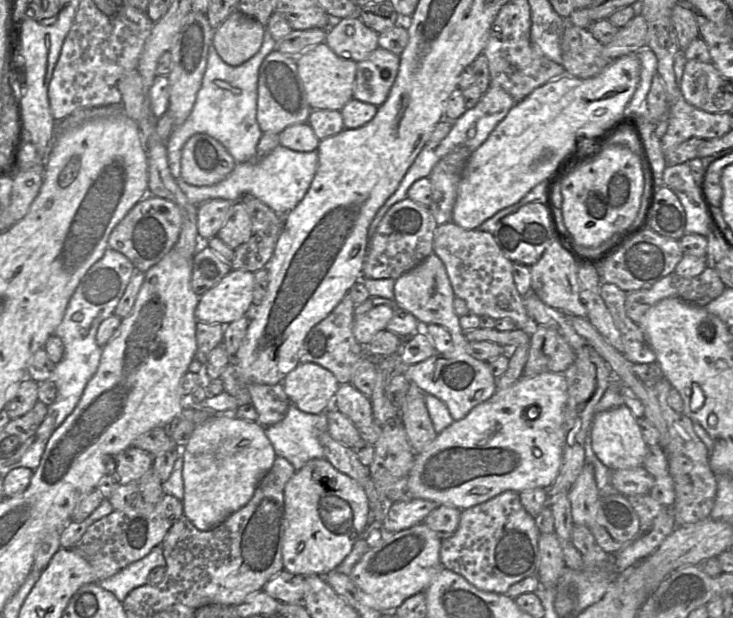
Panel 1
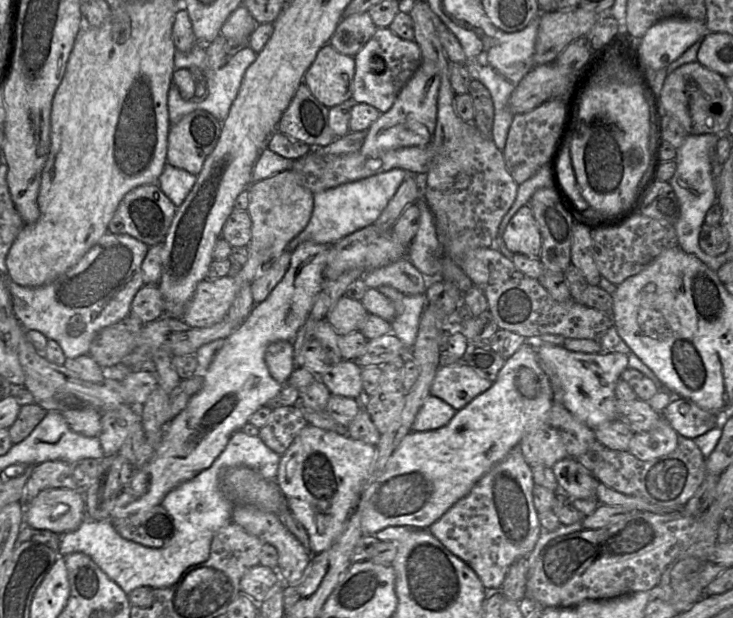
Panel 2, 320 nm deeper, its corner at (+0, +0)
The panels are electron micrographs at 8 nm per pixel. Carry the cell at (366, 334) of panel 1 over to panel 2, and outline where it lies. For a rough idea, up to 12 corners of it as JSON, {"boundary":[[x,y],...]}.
{"boundary":[[342,296],[326,320],[342,336],[361,329],[368,311]]}

